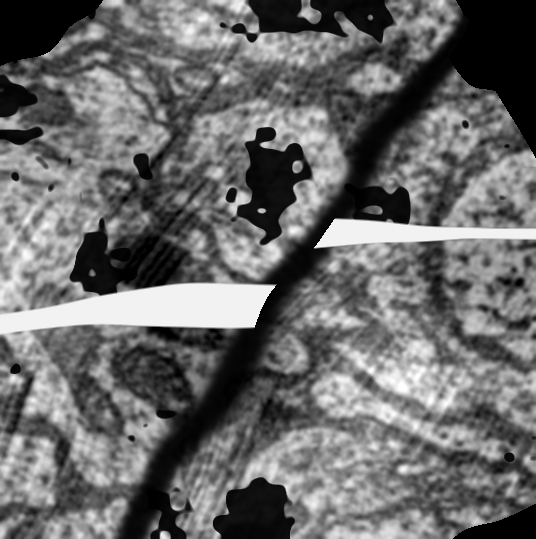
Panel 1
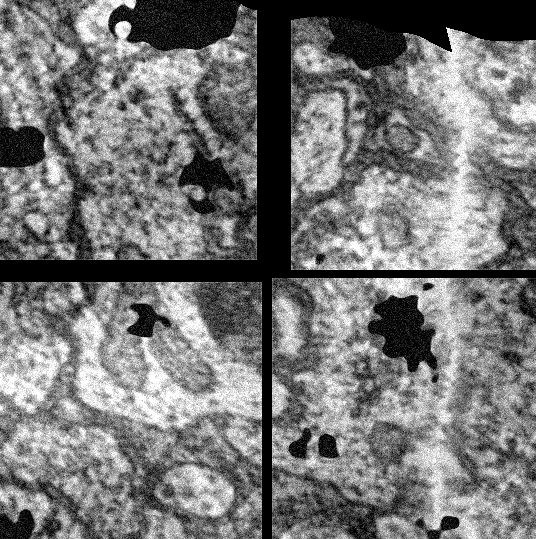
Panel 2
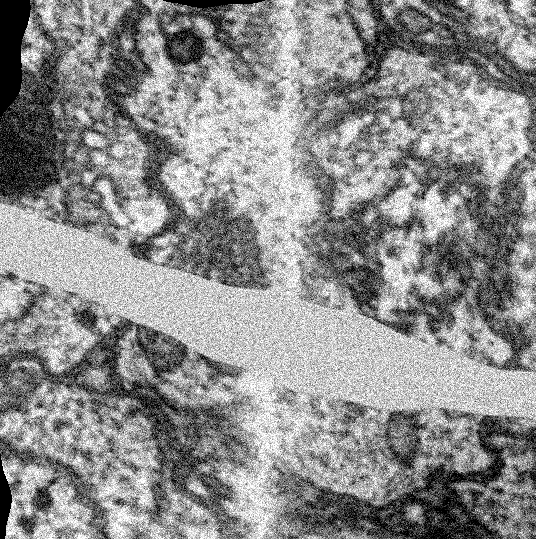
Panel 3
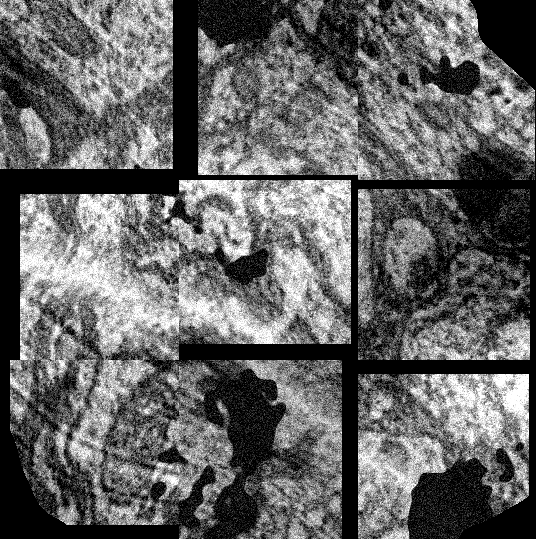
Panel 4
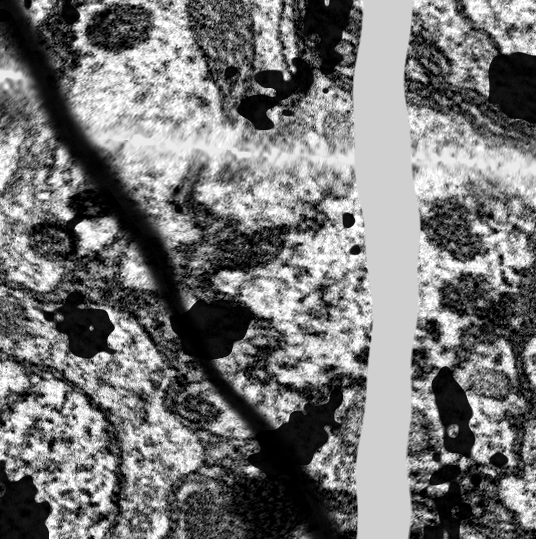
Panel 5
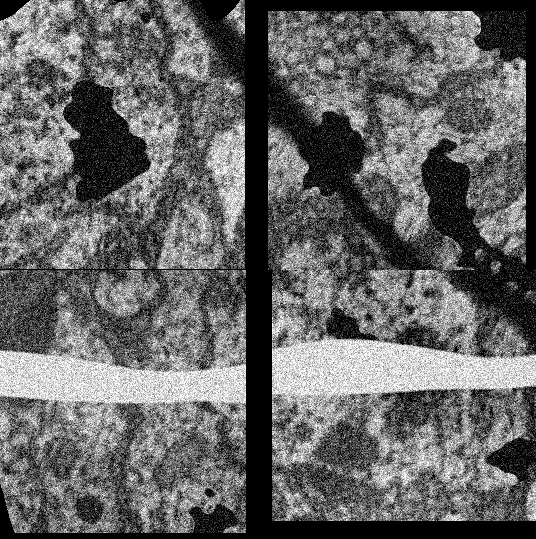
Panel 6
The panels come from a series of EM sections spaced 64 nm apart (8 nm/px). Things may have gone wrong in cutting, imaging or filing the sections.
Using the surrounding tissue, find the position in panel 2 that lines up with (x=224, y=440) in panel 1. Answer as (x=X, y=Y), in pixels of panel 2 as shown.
(x=286, y=497)

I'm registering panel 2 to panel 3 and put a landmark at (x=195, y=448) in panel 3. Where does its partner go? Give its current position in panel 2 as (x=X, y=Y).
(x=169, y=461)

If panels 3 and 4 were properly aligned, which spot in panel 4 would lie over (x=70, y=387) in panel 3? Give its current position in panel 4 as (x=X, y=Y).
(x=446, y=424)

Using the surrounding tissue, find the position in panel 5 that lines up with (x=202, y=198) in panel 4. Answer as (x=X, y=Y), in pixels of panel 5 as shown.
(x=333, y=300)

